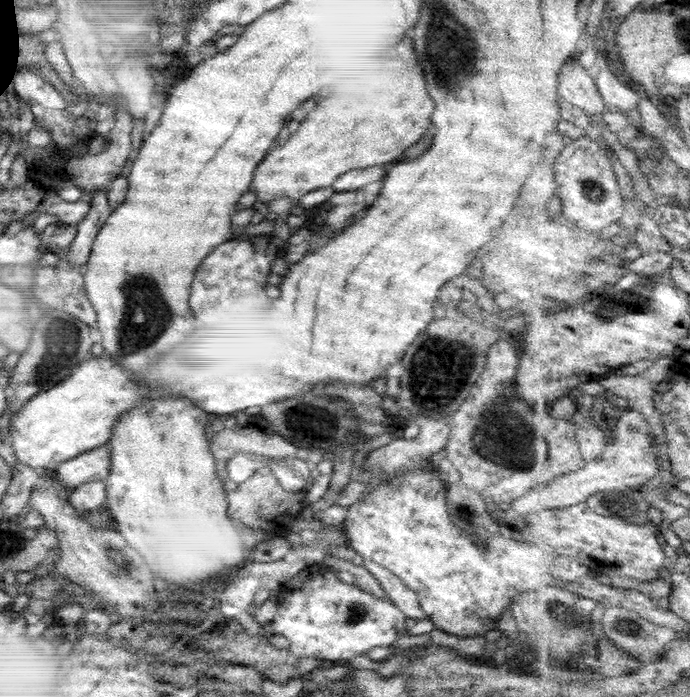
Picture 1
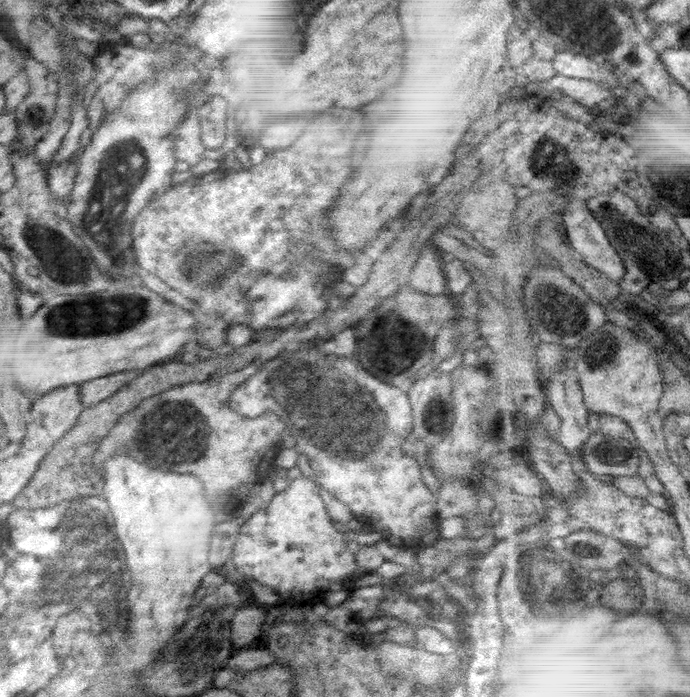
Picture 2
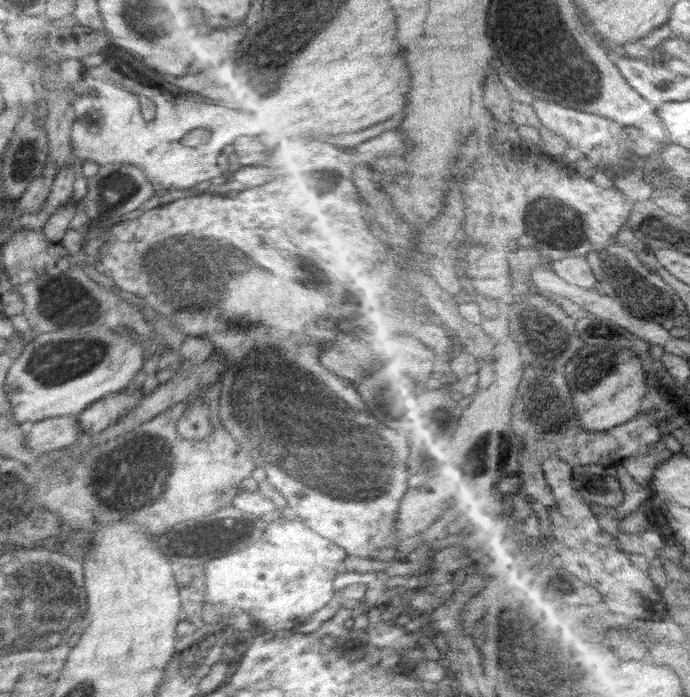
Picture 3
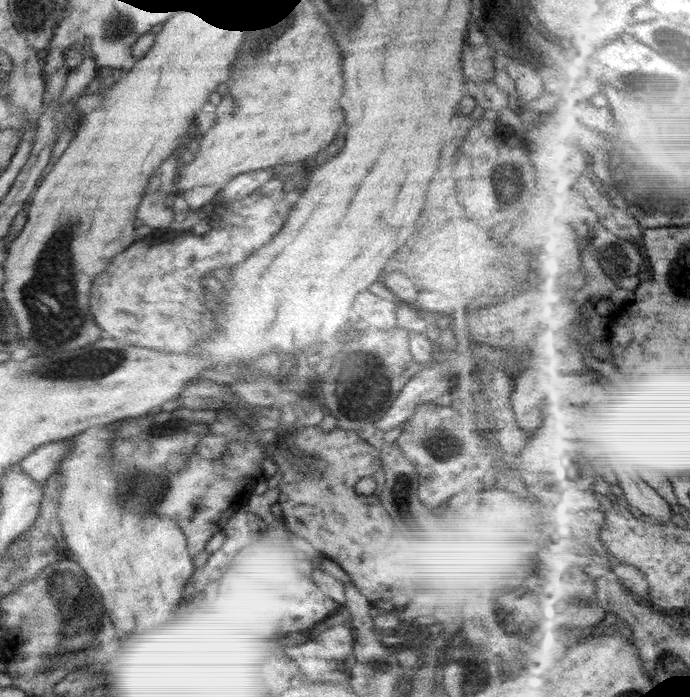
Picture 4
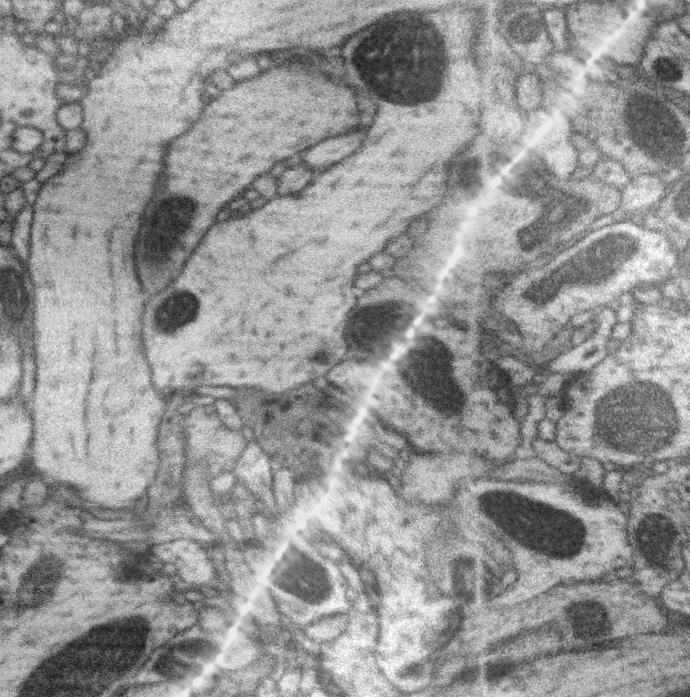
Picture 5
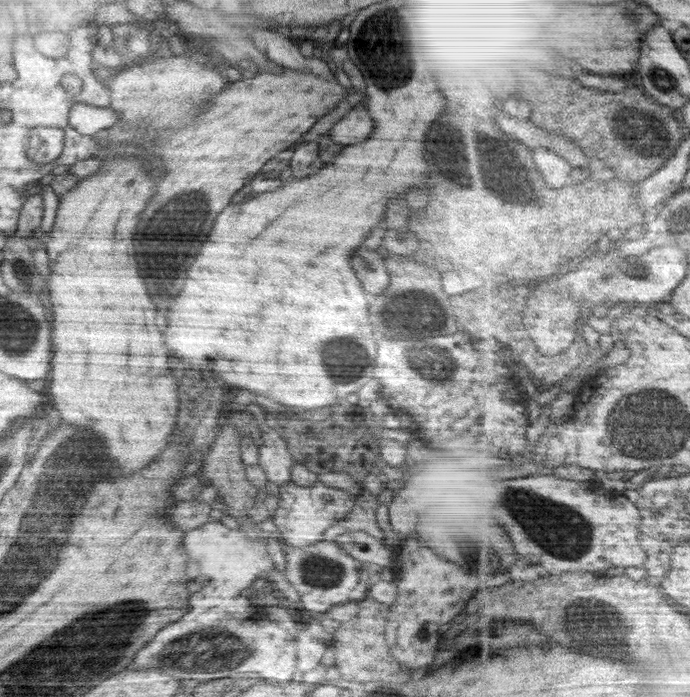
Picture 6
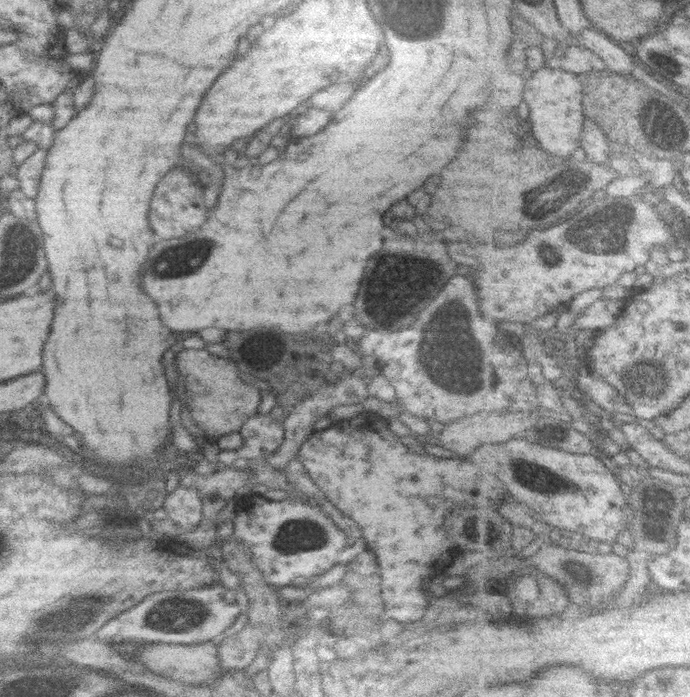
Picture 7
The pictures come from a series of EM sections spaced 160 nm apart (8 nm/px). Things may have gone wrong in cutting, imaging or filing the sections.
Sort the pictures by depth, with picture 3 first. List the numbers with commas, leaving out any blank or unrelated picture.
3, 2, 4, 1, 7, 5, 6

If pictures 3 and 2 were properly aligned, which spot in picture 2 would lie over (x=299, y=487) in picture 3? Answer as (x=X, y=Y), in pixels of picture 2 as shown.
(x=320, y=458)

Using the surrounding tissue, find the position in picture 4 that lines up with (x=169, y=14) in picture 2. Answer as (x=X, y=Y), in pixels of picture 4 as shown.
(x=126, y=67)

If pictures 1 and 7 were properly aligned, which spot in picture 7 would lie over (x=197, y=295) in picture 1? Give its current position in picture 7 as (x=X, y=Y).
(x=150, y=213)

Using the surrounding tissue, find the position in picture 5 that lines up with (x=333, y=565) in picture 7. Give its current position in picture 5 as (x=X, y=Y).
(x=334, y=619)

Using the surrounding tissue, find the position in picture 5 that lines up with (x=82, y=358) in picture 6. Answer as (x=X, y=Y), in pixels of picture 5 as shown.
(x=62, y=390)

